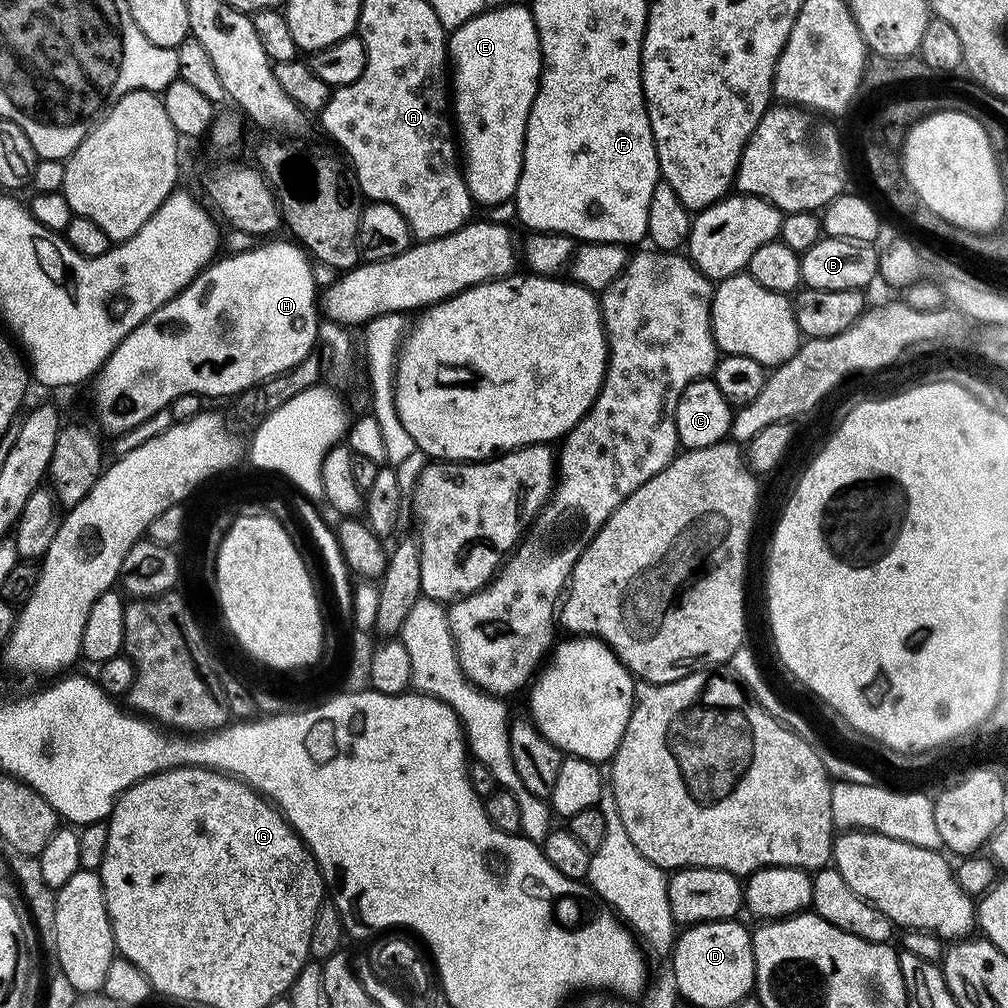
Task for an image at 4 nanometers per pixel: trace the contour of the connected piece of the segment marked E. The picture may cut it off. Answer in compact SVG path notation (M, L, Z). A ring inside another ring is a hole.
M505 2L500 8L490 8L487 12L478 14L474 18L470 18L462 26L451 29L450 35L447 37L448 42L448 59L450 61L450 104L454 109L454 124L458 129L458 144L462 149L462 171L464 180L468 183L468 189L472 195L473 201L477 205L485 204L491 206L493 204L509 203L516 195L516 187L518 186L518 178L522 170L522 158L524 157L524 135L526 134L526 122L530 114L530 106L536 97L536 91L540 85L540 71L544 68L544 59L540 53L540 42L538 40L538 30L534 26L534 18L532 17L531 7L520 4L512 4Z

